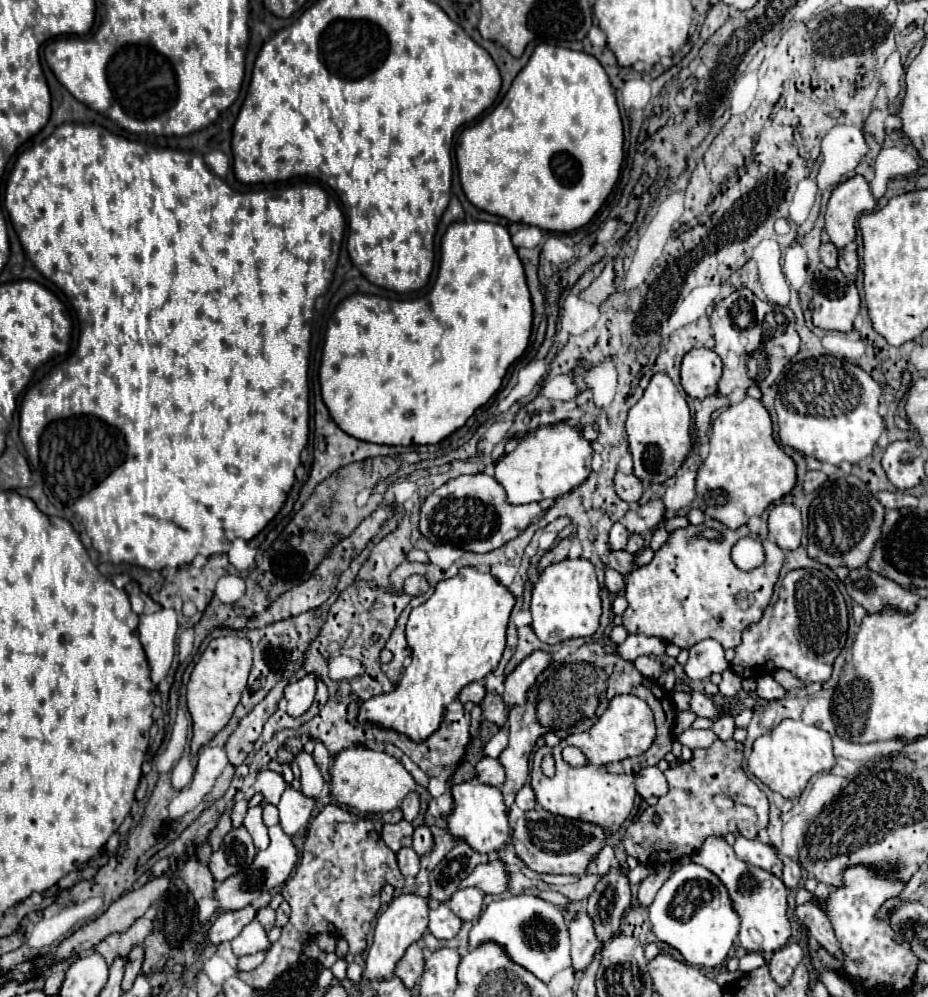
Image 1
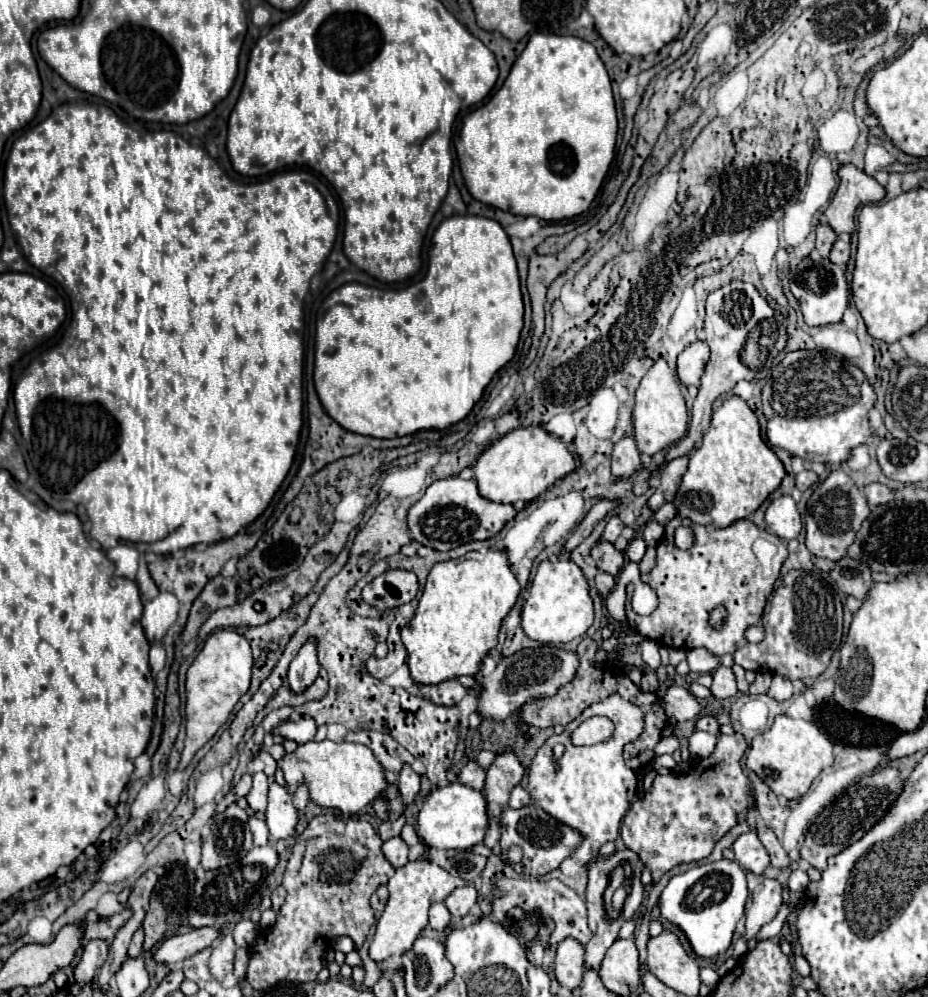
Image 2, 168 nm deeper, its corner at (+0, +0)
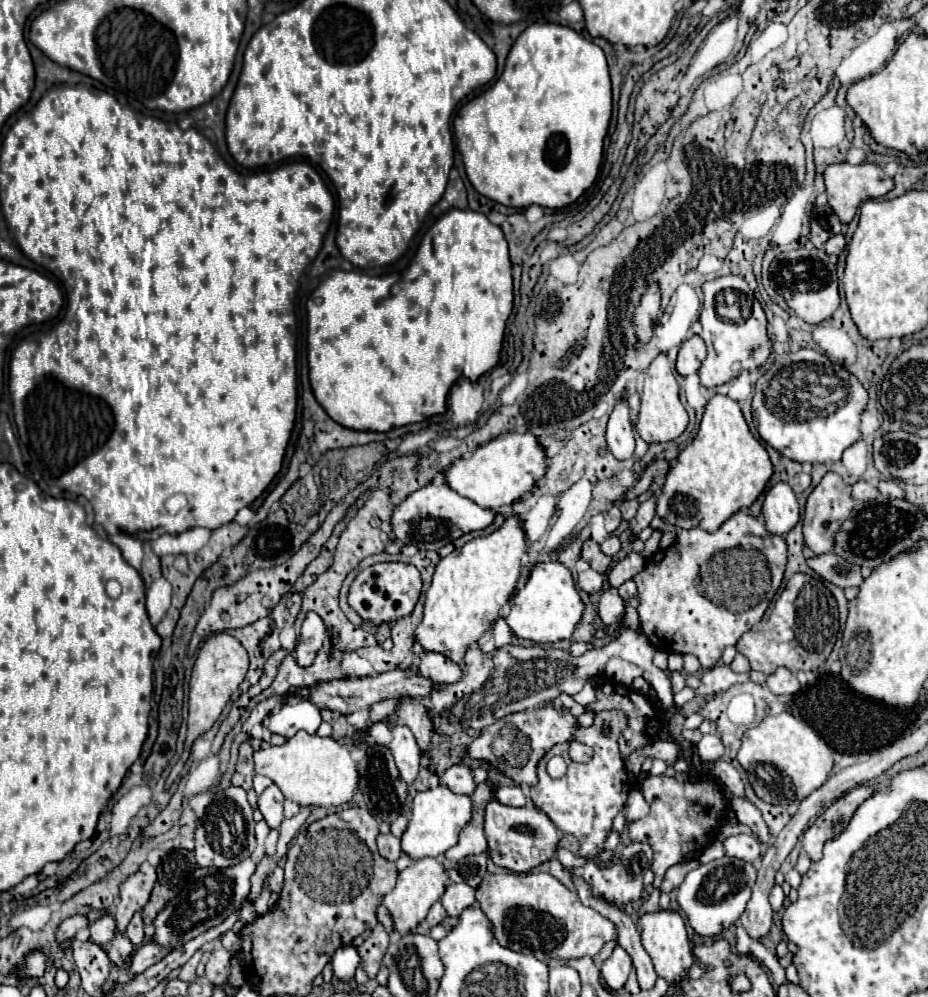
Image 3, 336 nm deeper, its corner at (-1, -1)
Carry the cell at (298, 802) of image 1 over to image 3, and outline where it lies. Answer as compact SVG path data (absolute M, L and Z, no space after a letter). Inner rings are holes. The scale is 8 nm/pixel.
M269 785L263 791L263 795L259 795L259 811L263 813L263 817L271 829L279 829L285 819L283 801L285 801L285 797L277 785Z

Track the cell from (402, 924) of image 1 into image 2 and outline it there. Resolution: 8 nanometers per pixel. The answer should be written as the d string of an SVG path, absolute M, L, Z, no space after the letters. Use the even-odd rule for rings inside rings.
M414 860L406 866L398 868L396 874L388 882L390 898L388 904L378 920L378 928L370 946L370 958L376 962L386 960L392 954L402 954L410 950L414 940L420 936L424 926L428 924L428 908L434 902L442 902L454 888L466 886L468 882L462 878L454 878L446 870L442 870L438 864L426 862L426 860Z

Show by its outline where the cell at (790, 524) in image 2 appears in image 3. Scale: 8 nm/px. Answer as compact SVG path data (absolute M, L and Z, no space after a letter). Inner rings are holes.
M787 483L773 485L763 501L763 517L765 527L773 535L787 535L799 521L799 505L795 493ZM767 507L767 517L765 517Z

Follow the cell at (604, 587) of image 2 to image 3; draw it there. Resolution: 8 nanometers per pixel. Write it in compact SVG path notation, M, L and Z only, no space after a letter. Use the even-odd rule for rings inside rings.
M585 569L585 571L579 573L579 579L577 579L577 581L579 581L579 587L581 587L583 591L587 591L589 595L593 595L593 593L603 591L607 577L605 577L603 573L593 571L593 569Z

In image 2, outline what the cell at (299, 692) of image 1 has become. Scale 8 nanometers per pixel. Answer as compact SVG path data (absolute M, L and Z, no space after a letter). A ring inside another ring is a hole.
M308 638L304 642L304 646L300 648L300 652L296 654L296 658L290 662L288 668L288 682L294 694L300 694L302 690L306 690L318 676L320 664L318 664L318 656L316 656L316 640Z

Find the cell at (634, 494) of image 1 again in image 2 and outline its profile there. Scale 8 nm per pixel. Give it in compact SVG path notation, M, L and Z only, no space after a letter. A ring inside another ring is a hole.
M622 436L614 444L612 452L612 474L614 476L630 476L640 466L640 452L636 448L634 436Z

